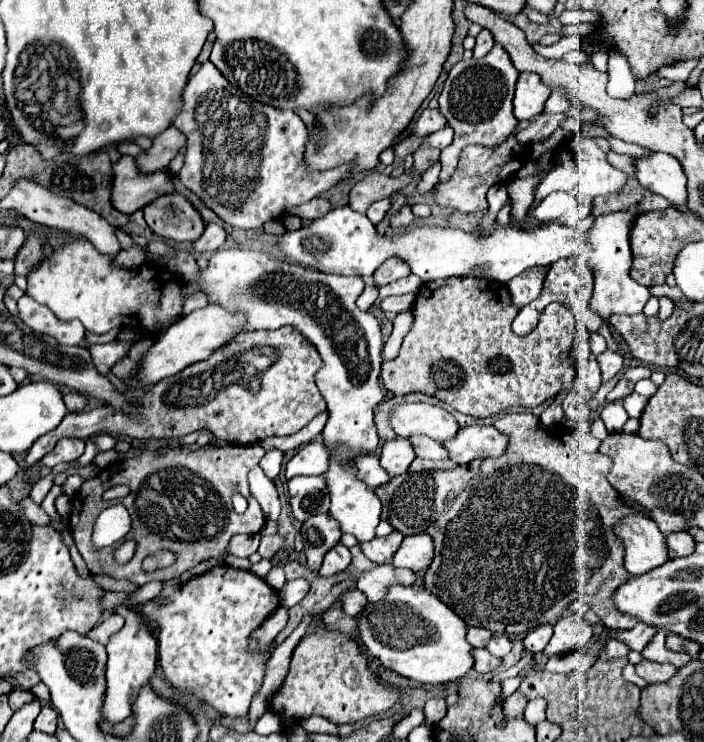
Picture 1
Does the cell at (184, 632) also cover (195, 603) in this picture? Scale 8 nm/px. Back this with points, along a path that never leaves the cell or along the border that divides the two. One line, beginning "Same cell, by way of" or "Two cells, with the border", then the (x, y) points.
Same cell, by way of (190, 619)

